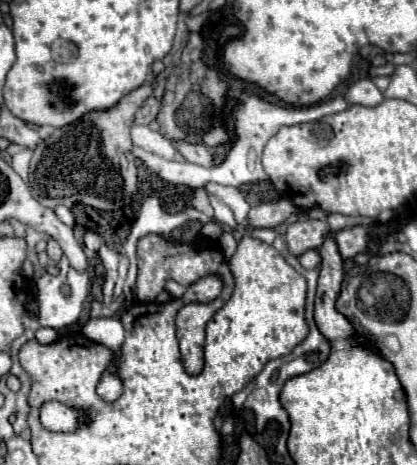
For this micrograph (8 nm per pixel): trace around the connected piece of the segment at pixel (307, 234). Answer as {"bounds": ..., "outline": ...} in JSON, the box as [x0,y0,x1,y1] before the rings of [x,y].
{"bounds":[285,219,327,255],"outline":[[[299,219],[295,223],[291,223],[285,231],[285,241],[287,247],[293,255],[301,255],[303,251],[309,249],[319,249],[323,243],[323,237],[327,233],[327,221],[319,221],[319,219]]]}

